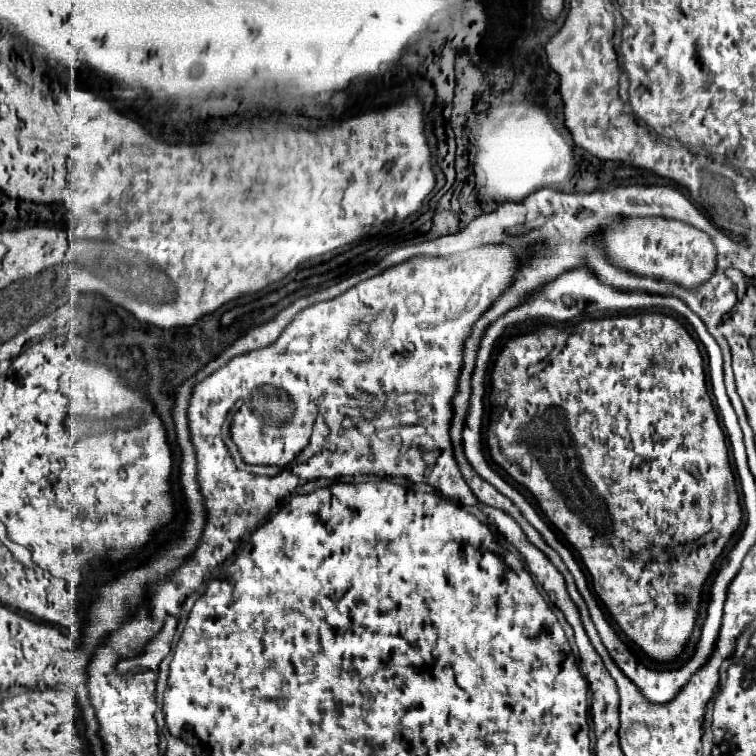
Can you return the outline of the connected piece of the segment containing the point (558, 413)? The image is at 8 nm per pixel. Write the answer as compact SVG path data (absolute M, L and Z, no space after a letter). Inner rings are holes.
M650 311L622 315L622 317L580 321L572 329L560 329L554 325L538 325L530 333L522 333L522 335L504 339L500 353L496 355L496 363L490 371L490 395L494 397L494 401L490 401L492 417L486 427L486 445L488 445L488 453L490 453L492 461L498 467L502 467L516 483L520 483L534 495L542 513L566 537L566 541L578 551L582 563L586 565L586 569L592 577L594 593L604 603L610 617L622 629L626 638L630 639L634 645L638 645L646 653L646 657L654 663L676 661L684 653L684 649L692 637L692 631L694 631L694 625L698 619L702 587L704 587L708 575L712 573L714 563L720 557L720 553L724 551L726 543L742 525L742 507L738 501L734 475L732 475L730 461L728 461L726 437L724 437L724 431L720 429L716 411L708 397L706 377L704 377L704 359L700 355L696 341L690 337L686 327L680 321L676 321L674 317L664 315L664 313L650 313ZM636 455L642 455L642 459L644 459L640 463L640 467L632 467L632 459ZM710 531L714 531L718 535L718 539L714 543L700 545L696 552L685 553L677 559L672 558L668 564L660 564L655 558L646 564L643 564L641 560L636 563L636 559L634 559L634 555L642 555L642 551L670 547L670 543L698 543L700 537ZM620 555L630 555L630 559L622 561Z

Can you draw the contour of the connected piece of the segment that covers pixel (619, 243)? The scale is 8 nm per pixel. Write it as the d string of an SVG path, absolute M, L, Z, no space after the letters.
M618 219L610 231L600 235L602 247L620 269L630 273L666 279L684 287L698 287L708 281L716 267L716 249L712 239L686 223L672 219Z

